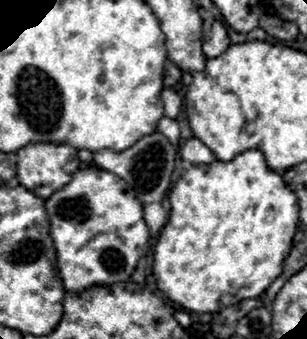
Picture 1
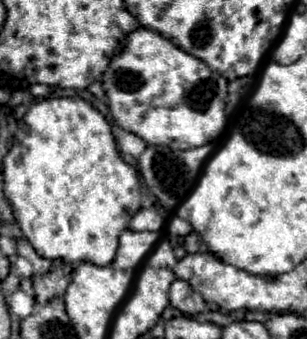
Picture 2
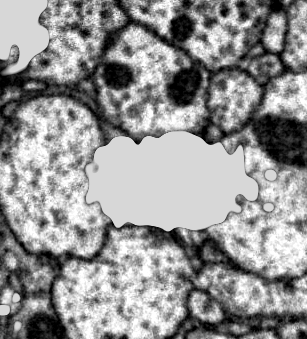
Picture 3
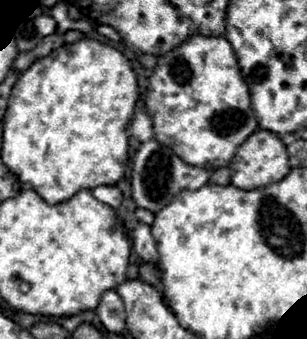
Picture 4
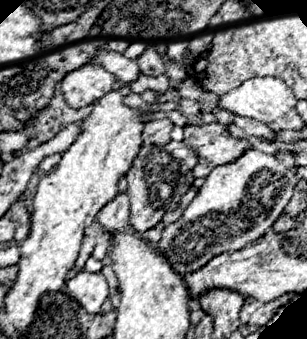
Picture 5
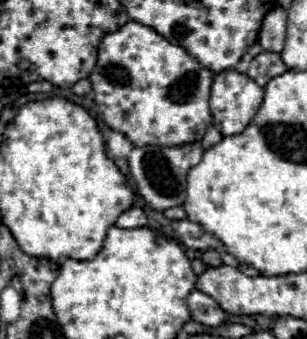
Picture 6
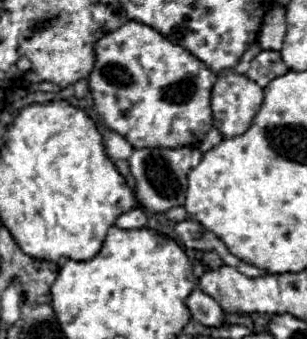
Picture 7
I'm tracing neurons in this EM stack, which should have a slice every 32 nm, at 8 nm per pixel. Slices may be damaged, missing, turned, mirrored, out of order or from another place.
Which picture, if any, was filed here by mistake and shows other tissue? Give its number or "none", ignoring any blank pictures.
5

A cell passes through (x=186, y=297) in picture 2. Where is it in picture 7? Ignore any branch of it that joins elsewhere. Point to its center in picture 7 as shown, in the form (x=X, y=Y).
(x=204, y=311)

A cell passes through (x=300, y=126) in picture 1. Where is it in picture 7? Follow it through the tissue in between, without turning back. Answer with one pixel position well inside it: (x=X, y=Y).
(x=127, y=305)

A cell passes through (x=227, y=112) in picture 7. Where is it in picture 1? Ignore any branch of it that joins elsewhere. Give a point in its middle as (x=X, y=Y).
(x=42, y=167)

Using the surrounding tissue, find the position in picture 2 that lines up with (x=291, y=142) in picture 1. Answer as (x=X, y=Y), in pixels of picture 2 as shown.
(x=89, y=293)

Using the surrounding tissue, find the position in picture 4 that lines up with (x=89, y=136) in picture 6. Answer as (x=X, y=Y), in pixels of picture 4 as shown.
(x=122, y=104)

